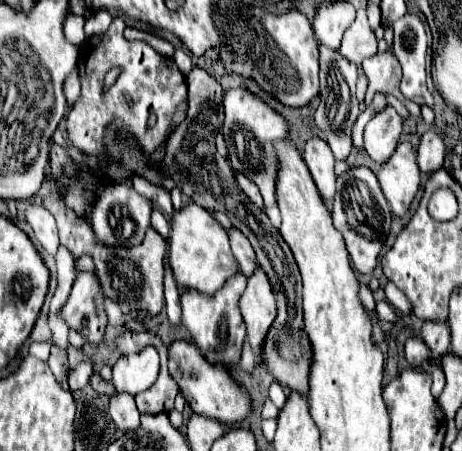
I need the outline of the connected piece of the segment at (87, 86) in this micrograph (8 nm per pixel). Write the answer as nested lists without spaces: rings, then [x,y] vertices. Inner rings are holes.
[[[116,17],[106,33],[88,37],[80,51],[78,71],[82,89],[78,101],[70,109],[66,127],[68,141],[84,153],[102,153],[104,129],[112,119],[122,119],[128,131],[138,139],[142,149],[146,153],[152,153],[156,145],[166,137],[166,129],[170,125],[172,113],[176,111],[176,105],[186,97],[186,81],[178,65],[170,57],[156,53],[146,41],[124,39],[124,27],[124,19]],[[112,67],[120,67],[122,73],[112,87],[104,87],[104,75]],[[150,115],[156,115],[156,123],[152,127],[148,125]]]

